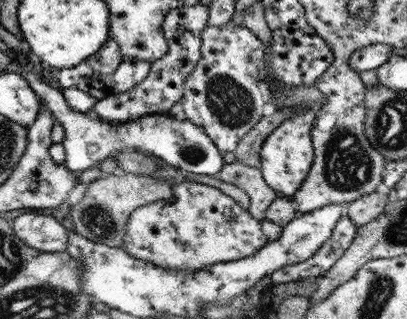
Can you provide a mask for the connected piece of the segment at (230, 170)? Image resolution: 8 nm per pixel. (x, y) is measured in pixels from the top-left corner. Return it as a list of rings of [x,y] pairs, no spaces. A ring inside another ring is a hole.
[[[236,161],[232,164],[225,164],[222,171],[216,175],[219,182],[232,183],[248,194],[250,197],[249,213],[254,219],[264,220],[268,207],[281,197],[266,184],[259,168],[247,167]]]

